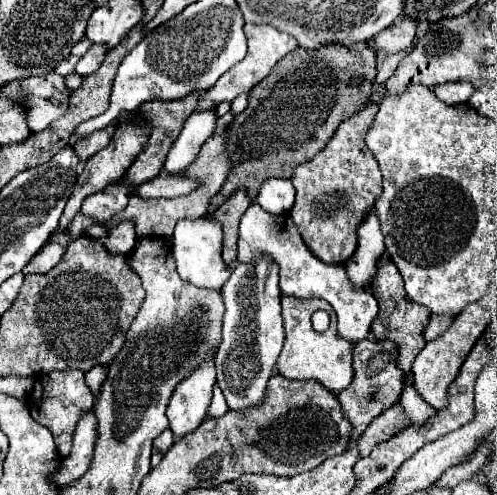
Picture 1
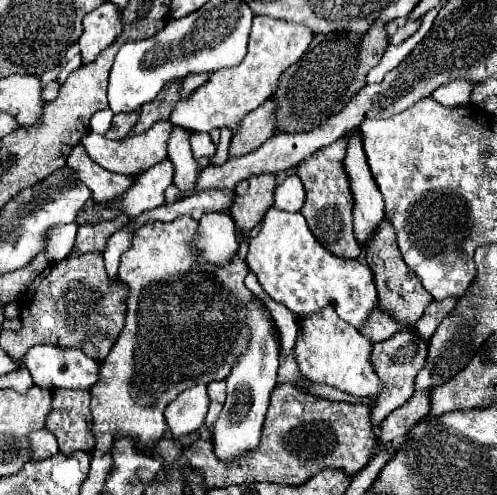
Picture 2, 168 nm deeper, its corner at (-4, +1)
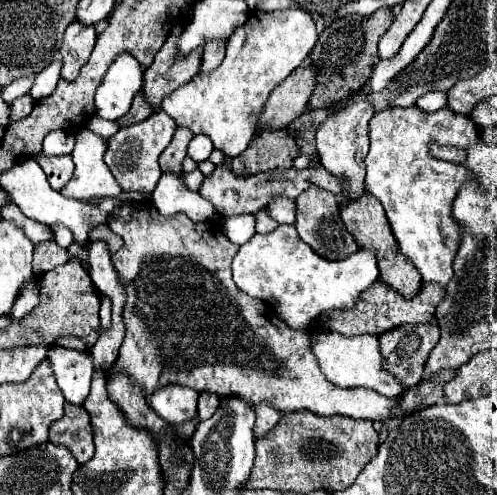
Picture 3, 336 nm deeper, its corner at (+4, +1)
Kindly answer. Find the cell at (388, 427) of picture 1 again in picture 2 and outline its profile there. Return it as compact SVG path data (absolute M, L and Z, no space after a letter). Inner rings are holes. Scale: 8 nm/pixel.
M416 391L408 403L404 403L402 407L398 407L396 411L392 411L378 433L380 443L392 443L396 439L400 439L404 433L408 433L408 429L420 421L422 417L426 417L430 411L430 391Z

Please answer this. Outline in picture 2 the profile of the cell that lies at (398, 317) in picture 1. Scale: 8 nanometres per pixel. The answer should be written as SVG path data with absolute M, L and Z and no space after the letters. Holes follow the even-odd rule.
M384 219L378 225L378 229L372 233L372 237L370 237L370 241L368 241L364 251L366 251L366 263L374 271L374 283L376 283L376 289L378 289L380 307L384 311L392 313L396 321L400 321L404 325L414 325L422 317L422 313L424 313L426 305L432 301L432 297L422 287L418 275L412 273L408 269L408 265L404 263L402 253L400 253L398 243L396 243L396 233L394 233L394 229L392 229L388 219Z

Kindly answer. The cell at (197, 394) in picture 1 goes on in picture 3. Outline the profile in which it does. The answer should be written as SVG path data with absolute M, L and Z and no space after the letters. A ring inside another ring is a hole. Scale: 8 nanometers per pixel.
M168 385L148 397L148 405L170 425L180 425L196 417L198 391L182 385Z

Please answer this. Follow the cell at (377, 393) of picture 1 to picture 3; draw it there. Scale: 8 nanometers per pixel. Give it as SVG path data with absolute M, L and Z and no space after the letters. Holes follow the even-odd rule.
M428 323L428 325L400 325L392 331L382 333L378 337L378 341L380 341L382 357L384 357L384 369L388 373L392 373L396 377L396 381L400 381L400 385L404 385L406 391L416 387L424 377L424 363L428 359L428 353L434 349L438 337L440 337L440 329L434 323Z

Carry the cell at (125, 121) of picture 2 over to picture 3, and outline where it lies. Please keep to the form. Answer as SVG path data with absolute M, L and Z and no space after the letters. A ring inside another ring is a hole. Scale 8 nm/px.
M138 93L138 95L134 97L134 101L132 101L130 111L128 111L124 117L116 119L116 123L118 123L120 127L128 127L128 125L132 125L132 123L140 123L140 121L144 121L146 117L152 115L152 111L154 111L154 109L146 103L144 95Z

